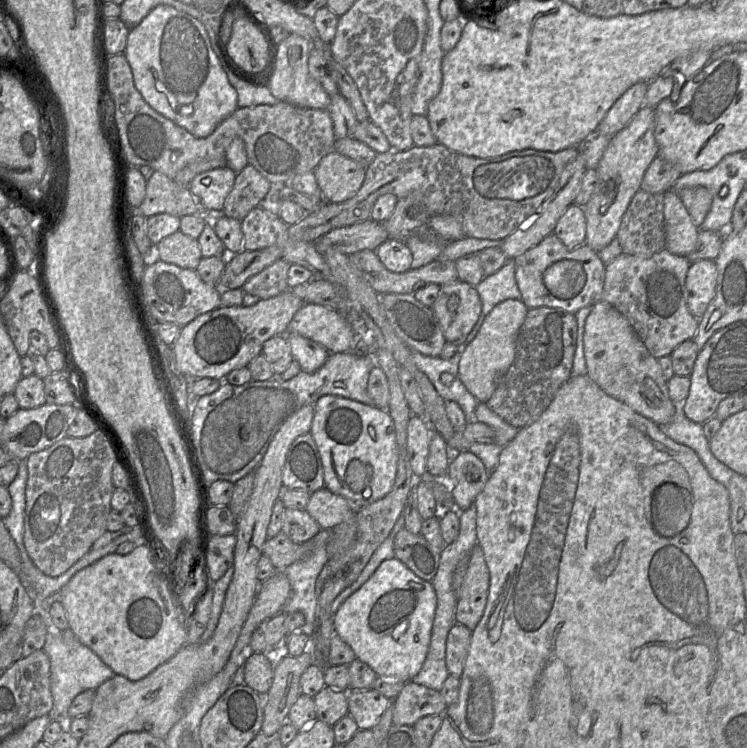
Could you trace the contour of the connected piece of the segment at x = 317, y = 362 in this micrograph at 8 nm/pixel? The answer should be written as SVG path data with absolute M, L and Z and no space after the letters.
M287 332L286 335L293 358L299 362L302 371L313 373L323 366L330 352L300 334Z

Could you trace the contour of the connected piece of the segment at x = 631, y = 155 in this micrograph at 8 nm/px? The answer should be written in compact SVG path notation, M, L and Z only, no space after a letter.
M642 106L630 122L611 137L598 165L596 186L589 201L583 206L586 218L585 243L599 252L616 238L622 217L632 198L642 190L643 176L658 155L655 139L654 108Z

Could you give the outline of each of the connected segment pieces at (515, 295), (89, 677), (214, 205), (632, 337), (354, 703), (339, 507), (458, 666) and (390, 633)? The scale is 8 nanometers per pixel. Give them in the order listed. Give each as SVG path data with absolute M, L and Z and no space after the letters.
M508 260L497 272L484 277L475 288L482 302L482 311L464 345L468 345L475 338L485 317L498 303L508 299L522 301L515 279L515 264L513 260Z
M70 628L59 633L46 633L42 648L50 660L50 690L53 707L49 715L52 720L69 721L68 709L73 699L81 692L96 689L111 679L115 673L86 645L82 644Z
M228 166L209 170L196 175L189 190L200 198L208 215L222 214L224 202L233 188L236 173Z
M604 300L593 304L586 318L584 356L586 375L608 395L658 425L674 419L678 406L669 397L658 359L649 353L627 318Z
M374 689L348 691L348 714L359 730L374 727L390 704L391 700Z
M323 487L311 493L306 511L322 530L331 530L354 515L352 505L342 496Z
M454 623L449 629L445 644L447 677L460 677L468 653L470 636L471 631L458 623Z
M394 557L392 559L384 560L371 577L357 591L350 595L344 603L342 603L337 612L333 615L334 632L336 636L341 638L351 647L356 659L369 665L378 677L397 680L404 684L411 681L417 675L424 663L430 643L435 608L436 594L432 584L429 581L424 581L417 577L400 560Z

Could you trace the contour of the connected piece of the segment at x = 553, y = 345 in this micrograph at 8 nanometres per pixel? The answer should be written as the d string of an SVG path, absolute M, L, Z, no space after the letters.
M528 309L519 329L515 357L499 378L486 405L508 424L521 429L538 418L553 400L558 389L572 376L577 339L574 314L562 309Z

